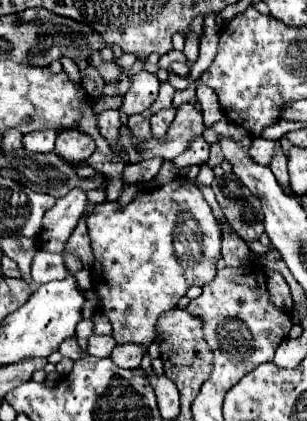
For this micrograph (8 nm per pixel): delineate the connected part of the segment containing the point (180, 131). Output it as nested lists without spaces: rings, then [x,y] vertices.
[[[182,104],[176,110],[176,118],[168,130],[166,140],[148,140],[140,146],[138,154],[144,160],[150,160],[154,156],[160,156],[164,160],[172,160],[186,152],[192,144],[194,138],[202,136],[204,132],[204,122],[202,122],[202,108],[198,104]]]

